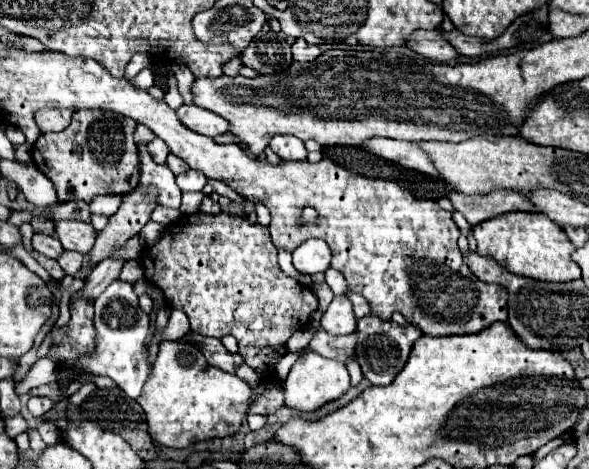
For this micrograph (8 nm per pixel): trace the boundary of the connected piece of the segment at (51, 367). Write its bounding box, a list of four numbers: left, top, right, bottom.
[16,358,58,396]

